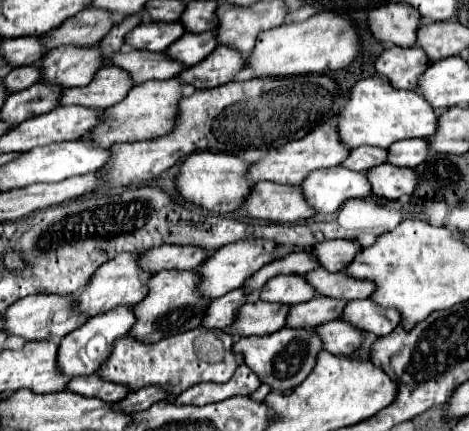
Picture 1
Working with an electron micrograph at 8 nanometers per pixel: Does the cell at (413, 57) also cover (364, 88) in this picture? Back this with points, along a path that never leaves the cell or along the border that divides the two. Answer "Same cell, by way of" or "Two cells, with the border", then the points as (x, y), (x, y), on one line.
Two cells, with the border (373, 73), (386, 77), (389, 80), (389, 83), (391, 83), (391, 85), (395, 89), (415, 90)

